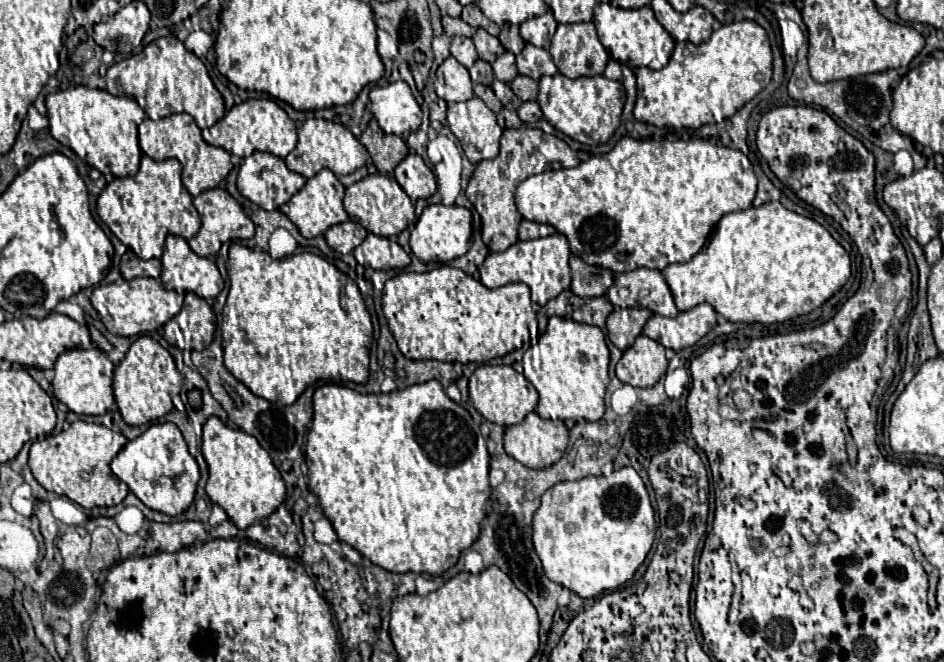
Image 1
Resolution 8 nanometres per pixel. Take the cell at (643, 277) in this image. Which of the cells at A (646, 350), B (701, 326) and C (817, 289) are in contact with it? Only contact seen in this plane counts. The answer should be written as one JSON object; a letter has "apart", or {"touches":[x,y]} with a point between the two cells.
{"A":"apart","B":{"touches":[666,316]},"C":{"touches":[670,291]}}

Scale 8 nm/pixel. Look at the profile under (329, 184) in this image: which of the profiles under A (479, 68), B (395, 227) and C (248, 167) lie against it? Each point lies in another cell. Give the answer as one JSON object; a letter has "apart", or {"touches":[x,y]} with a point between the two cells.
{"A":"apart","B":{"touches":[343,205]},"C":{"touches":[294,194]}}

